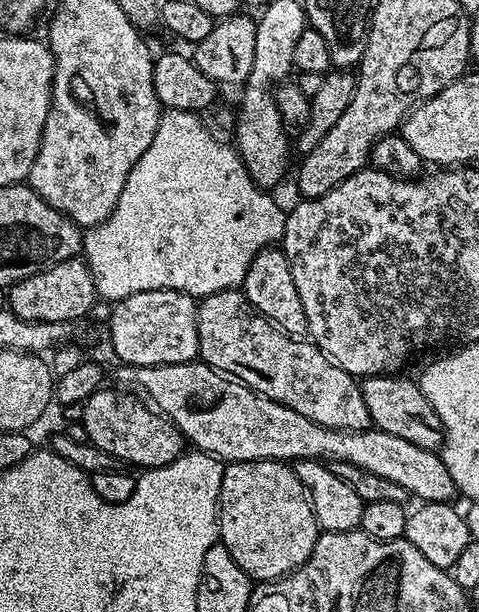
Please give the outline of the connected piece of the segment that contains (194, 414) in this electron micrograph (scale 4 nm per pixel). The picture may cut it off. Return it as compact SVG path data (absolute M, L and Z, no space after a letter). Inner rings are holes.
M193 360L191 362L183 362L182 364L166 364L165 366L125 366L123 364L117 365L116 378L121 387L125 391L135 392L137 395L145 394L149 398L147 401L151 403L153 407L168 421L173 422L181 434L189 443L192 442L197 451L205 454L212 454L214 457L223 460L225 463L230 462L270 462L273 460L299 460L302 458L315 458L317 460L331 460L332 462L349 462L354 464L358 468L362 468L366 472L374 472L374 476L382 476L386 480L390 480L394 484L402 484L402 488L406 488L409 495L413 499L419 500L421 503L426 502L446 502L451 503L452 497L457 497L458 491L456 488L456 481L450 476L450 472L446 468L443 458L435 450L427 450L426 448L418 448L418 444L414 444L410 440L402 440L402 436L390 436L390 432L382 432L375 428L369 428L366 430L331 430L325 426L319 426L314 420L306 420L306 416L302 416L298 412L294 412L288 406L278 404L273 398L266 398L262 394L256 393L256 391L250 389L249 386L245 386L243 382L236 381L235 378L229 378L227 374L222 374L218 370L213 370L212 367L207 366L202 360Z

